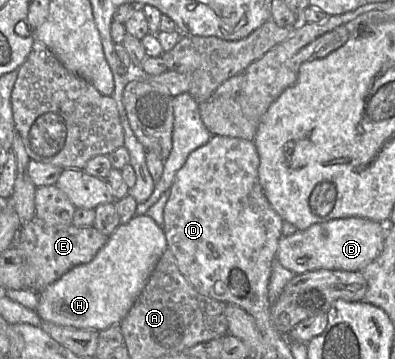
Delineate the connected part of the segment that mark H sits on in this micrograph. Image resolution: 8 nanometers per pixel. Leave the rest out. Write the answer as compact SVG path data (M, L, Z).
M146 214L135 215L116 228L90 262L73 267L39 292L35 311L43 321L61 326L101 331L119 325L166 248L163 228Z

